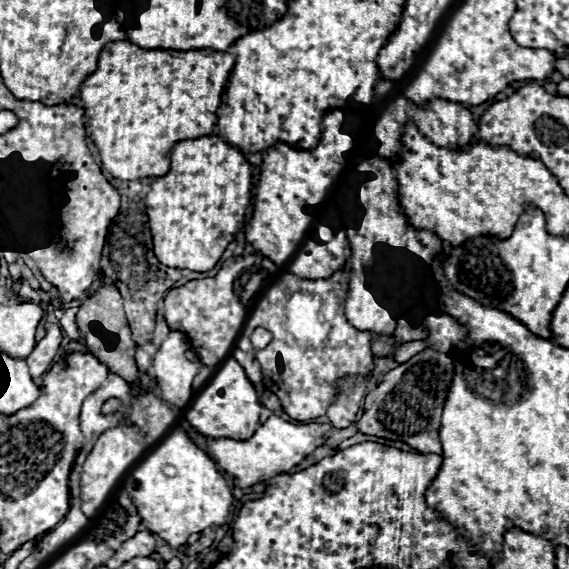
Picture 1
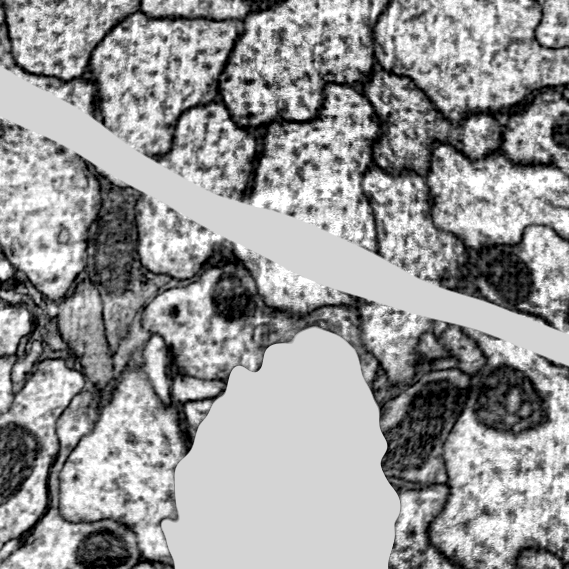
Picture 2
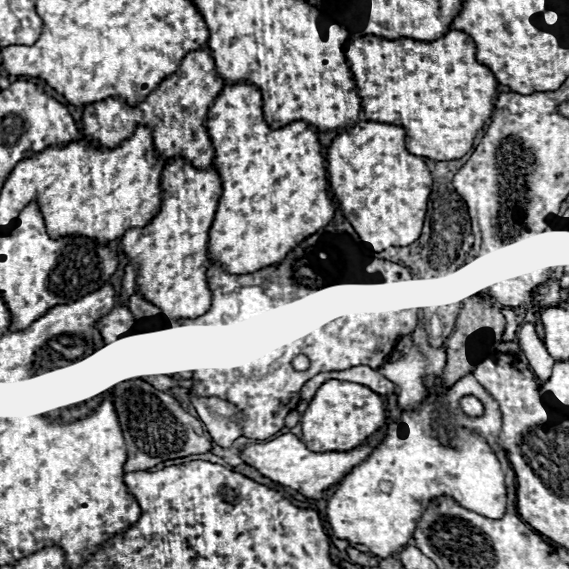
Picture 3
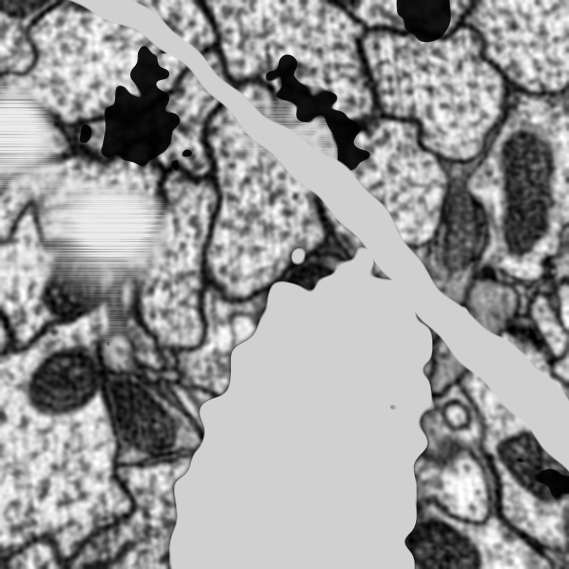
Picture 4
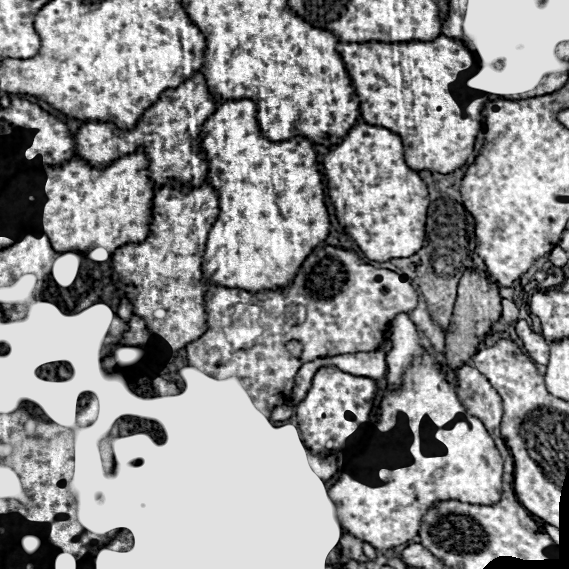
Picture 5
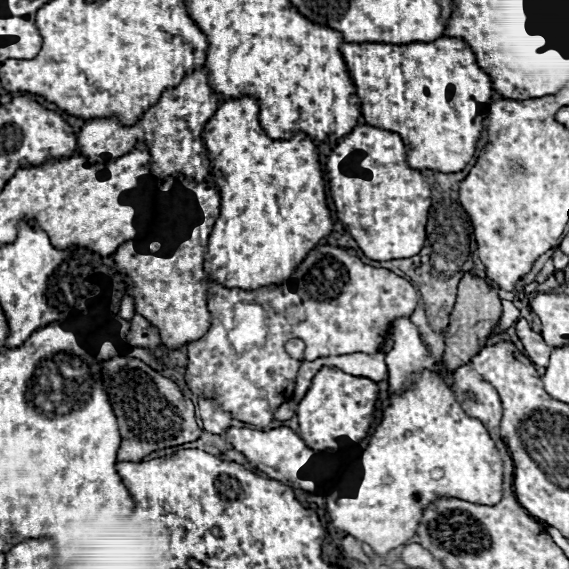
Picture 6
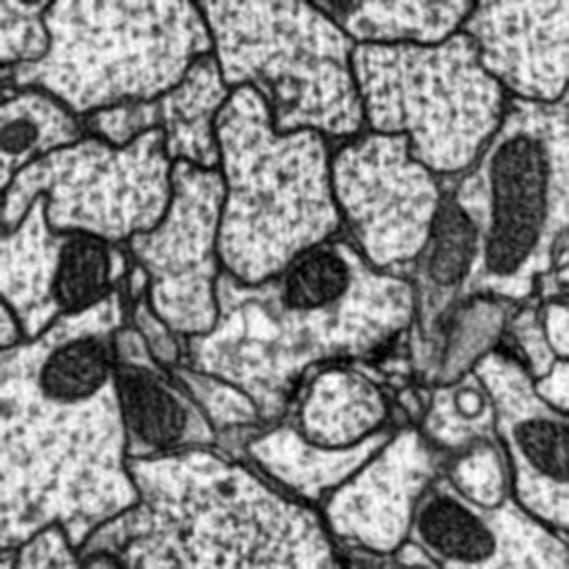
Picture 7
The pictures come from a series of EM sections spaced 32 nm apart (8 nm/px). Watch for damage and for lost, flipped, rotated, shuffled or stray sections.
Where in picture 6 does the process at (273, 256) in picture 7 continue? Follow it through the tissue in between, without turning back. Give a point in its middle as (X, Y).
(274, 212)

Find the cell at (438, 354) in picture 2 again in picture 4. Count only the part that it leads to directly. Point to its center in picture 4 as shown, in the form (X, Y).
(146, 352)

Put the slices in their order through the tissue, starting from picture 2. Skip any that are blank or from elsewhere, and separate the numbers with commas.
2, 5, 6, 1, 3, 4, 7

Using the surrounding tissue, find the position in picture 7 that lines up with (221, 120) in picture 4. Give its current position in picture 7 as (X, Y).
(227, 113)

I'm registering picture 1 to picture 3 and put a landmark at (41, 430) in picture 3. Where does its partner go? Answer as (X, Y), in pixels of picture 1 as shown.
(522, 407)

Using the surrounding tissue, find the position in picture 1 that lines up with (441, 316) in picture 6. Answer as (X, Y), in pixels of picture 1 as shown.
(137, 324)

